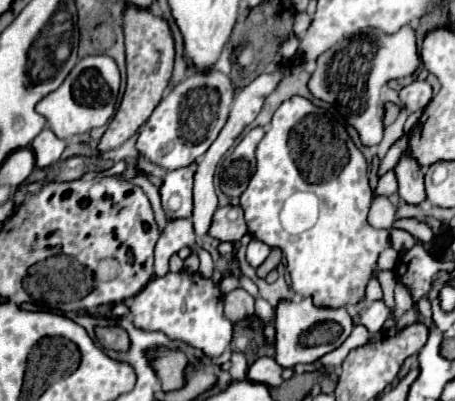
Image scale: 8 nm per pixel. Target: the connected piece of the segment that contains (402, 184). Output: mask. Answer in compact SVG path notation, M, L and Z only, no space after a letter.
M403 151L397 165L393 167L393 171L399 181L399 197L407 203L419 205L425 199L425 185L423 185L425 171L423 171L423 167L407 151Z

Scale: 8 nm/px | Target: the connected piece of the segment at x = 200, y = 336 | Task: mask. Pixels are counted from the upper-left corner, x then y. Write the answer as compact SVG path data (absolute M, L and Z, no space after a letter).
M179 271L153 277L135 299L129 301L129 309L137 329L163 331L169 339L197 347L207 357L219 357L231 343L233 323L223 315L223 293L211 279L199 273Z

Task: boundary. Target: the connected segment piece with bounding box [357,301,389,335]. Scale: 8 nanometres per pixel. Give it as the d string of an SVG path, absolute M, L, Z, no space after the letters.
M373 301L373 303L359 315L359 321L357 321L357 323L363 323L363 325L369 329L369 333L373 335L373 333L381 331L387 315L389 315L387 305L385 305L383 301Z

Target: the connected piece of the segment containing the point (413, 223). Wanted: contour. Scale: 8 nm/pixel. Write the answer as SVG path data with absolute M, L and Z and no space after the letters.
M397 219L393 223L393 229L405 229L407 233L411 233L421 243L431 243L433 241L431 227L421 223L421 221L417 221L417 219Z

